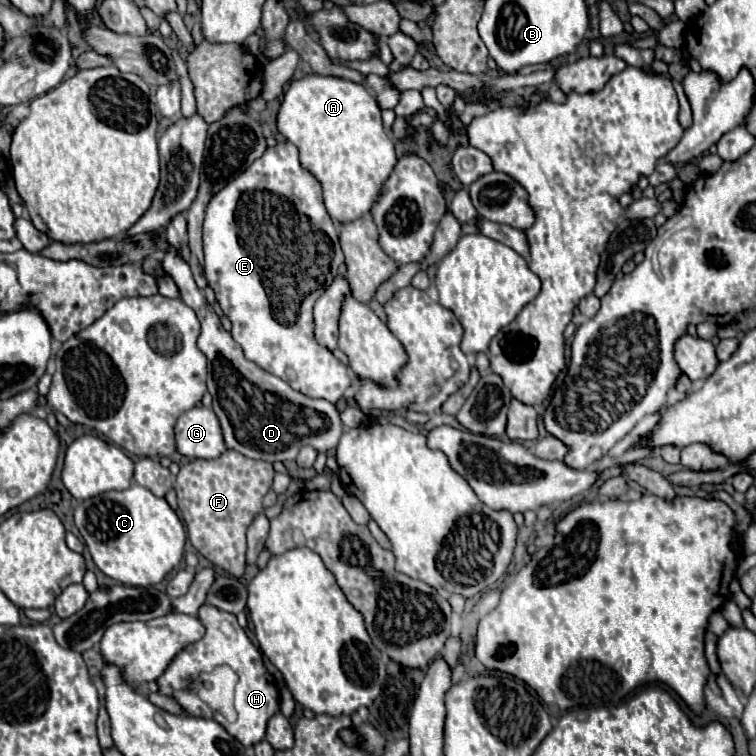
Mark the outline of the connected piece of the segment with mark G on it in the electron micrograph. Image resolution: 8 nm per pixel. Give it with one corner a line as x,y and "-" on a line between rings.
204,406
184,412
174,426
174,434
176,448
186,458
218,458
226,450
216,414

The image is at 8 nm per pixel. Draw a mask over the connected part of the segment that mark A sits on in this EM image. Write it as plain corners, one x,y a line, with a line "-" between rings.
314,72
292,80
284,92
284,100
278,112
278,130
300,150
300,162
304,168
320,180
326,210
334,220
350,222
370,212
382,182
390,176
396,164
396,152
392,138
384,132
380,108
364,84
356,84
338,76
320,76

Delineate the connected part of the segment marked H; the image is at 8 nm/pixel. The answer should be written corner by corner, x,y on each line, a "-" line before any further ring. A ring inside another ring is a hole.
208,604
200,606
198,614
200,614
200,622
206,628
206,634
202,640
190,644
182,652
178,652
176,658
172,660
172,664
166,668
166,672
156,680
160,686
160,694
166,694
166,696
172,696
174,700
178,700
182,704
182,708
192,716
212,718
212,720
220,722
226,728
226,732
232,734
236,740
240,740
244,746
254,746
260,740
264,740
268,720
280,712
277,683
266,670
260,650
250,642
250,638
246,636
244,628
238,624
234,614
222,612
222,610
208,606
-
222,664
228,664
240,676
240,680
236,684
238,720
234,724
230,724
222,714
212,710
206,702
202,702
192,692
192,680
198,678
198,672
212,672
216,666
222,666

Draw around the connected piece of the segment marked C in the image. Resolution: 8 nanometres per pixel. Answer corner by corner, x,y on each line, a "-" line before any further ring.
138,484
80,502
74,510
74,522
96,566
126,586
152,586
162,582
184,554
186,532
178,514
164,498
154,496

